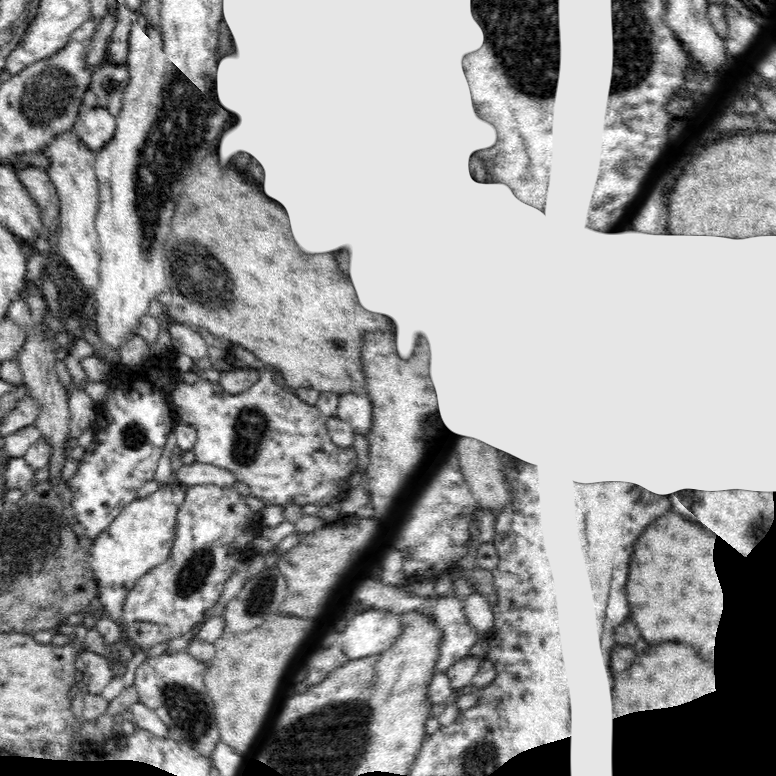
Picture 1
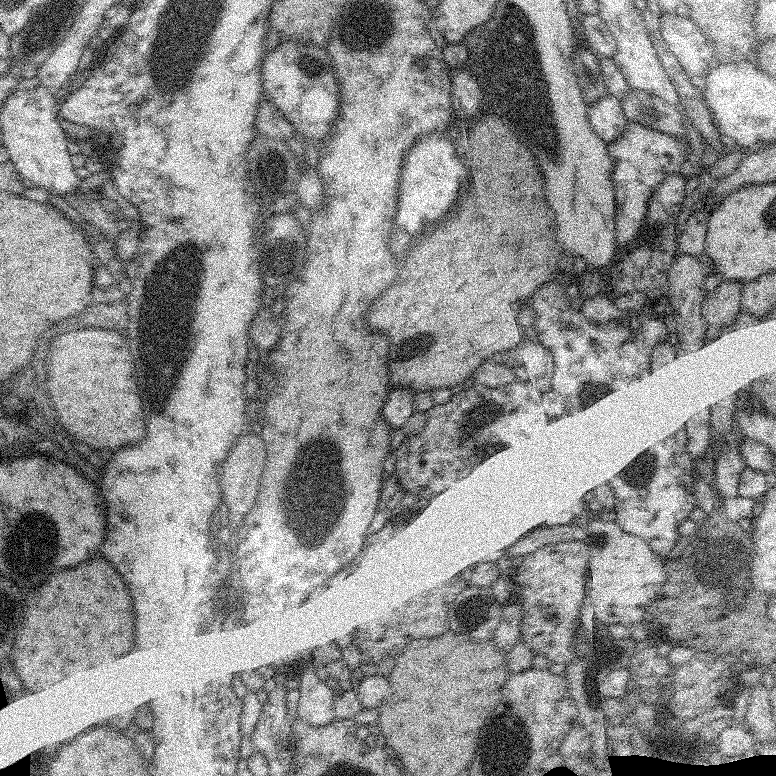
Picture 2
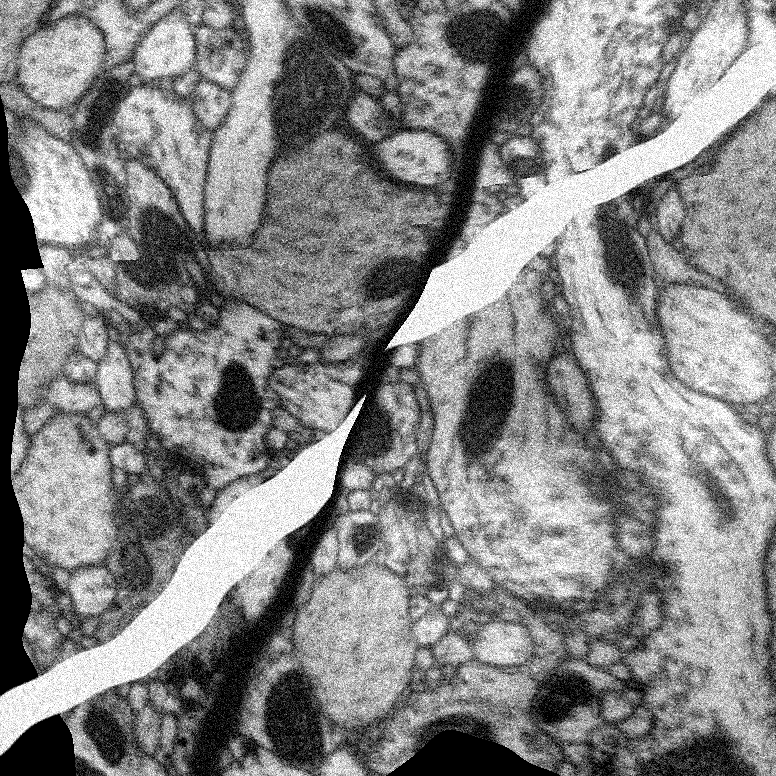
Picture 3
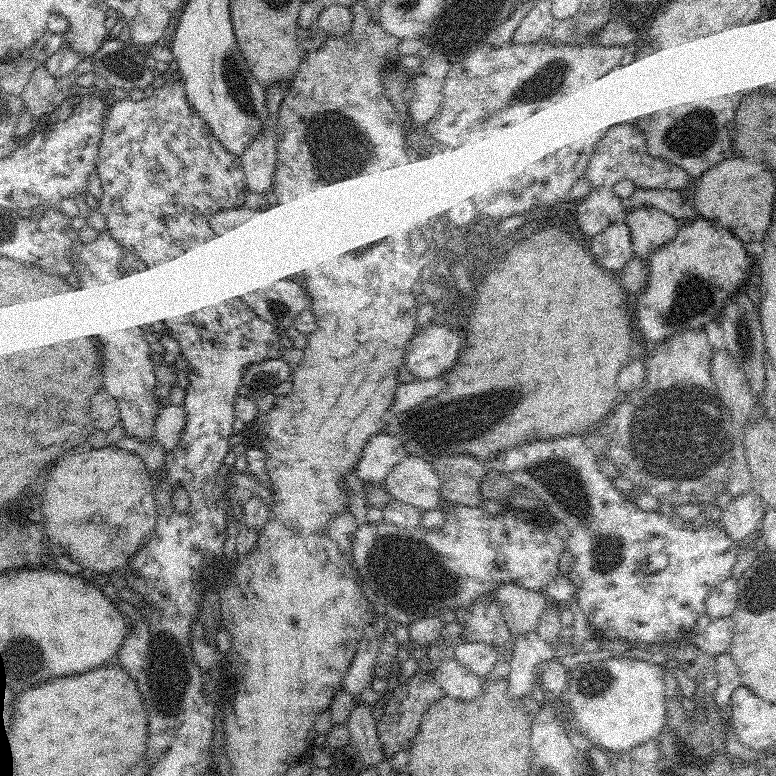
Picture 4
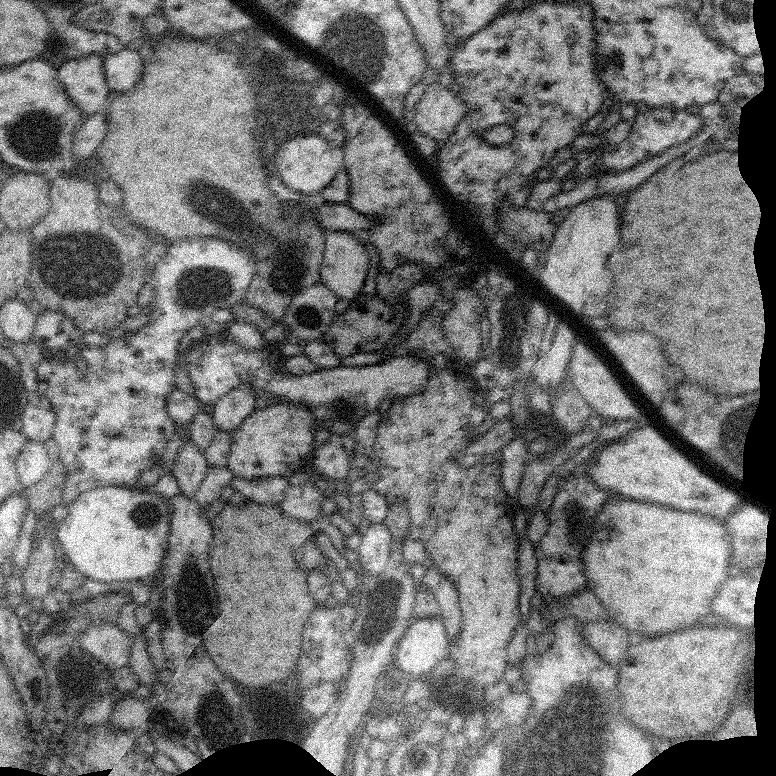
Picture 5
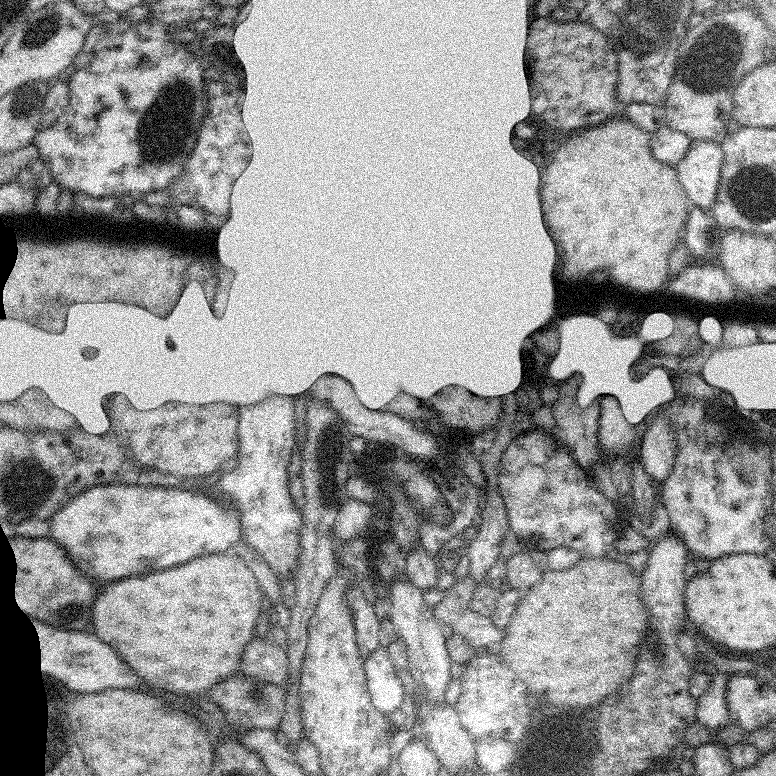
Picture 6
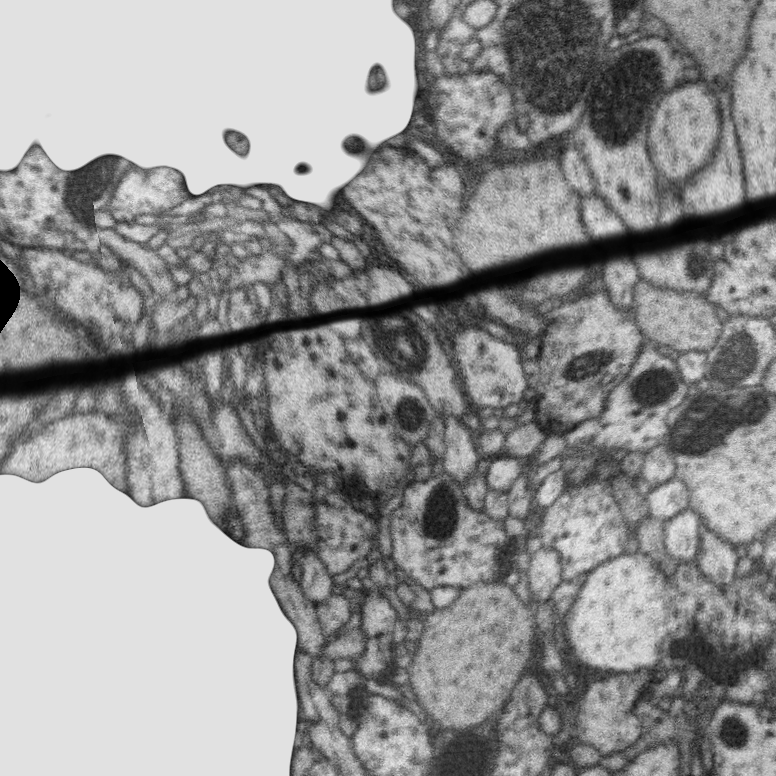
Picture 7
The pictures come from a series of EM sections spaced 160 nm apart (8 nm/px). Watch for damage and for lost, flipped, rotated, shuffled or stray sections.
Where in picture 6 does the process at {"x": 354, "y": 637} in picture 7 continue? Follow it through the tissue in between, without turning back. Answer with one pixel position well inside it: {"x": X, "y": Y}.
{"x": 453, "y": 609}

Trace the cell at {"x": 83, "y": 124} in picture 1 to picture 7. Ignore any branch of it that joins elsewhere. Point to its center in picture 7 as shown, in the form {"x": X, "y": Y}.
{"x": 605, "y": 229}

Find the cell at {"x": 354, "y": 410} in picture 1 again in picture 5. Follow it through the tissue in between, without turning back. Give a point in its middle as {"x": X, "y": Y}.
{"x": 345, "y": 266}

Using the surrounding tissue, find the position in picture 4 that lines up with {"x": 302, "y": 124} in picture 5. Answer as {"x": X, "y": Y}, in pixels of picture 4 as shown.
{"x": 439, "y": 325}

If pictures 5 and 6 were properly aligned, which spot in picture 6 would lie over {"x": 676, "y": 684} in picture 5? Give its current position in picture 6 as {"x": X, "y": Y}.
{"x": 143, "y": 744}

